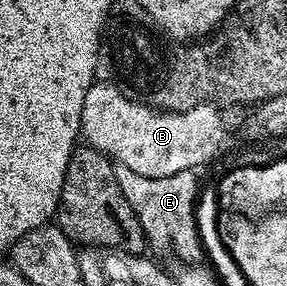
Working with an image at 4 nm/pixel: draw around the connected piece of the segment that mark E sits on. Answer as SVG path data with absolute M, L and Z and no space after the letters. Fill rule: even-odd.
M115 164L114 169L117 186L121 186L121 194L125 194L129 206L133 206L133 214L137 214L150 247L160 248L163 252L171 251L180 260L180 265L198 265L205 253L195 218L196 201L201 189L196 173L178 172L165 178L149 178L145 174L137 174L137 170L129 170L129 166L124 164Z

